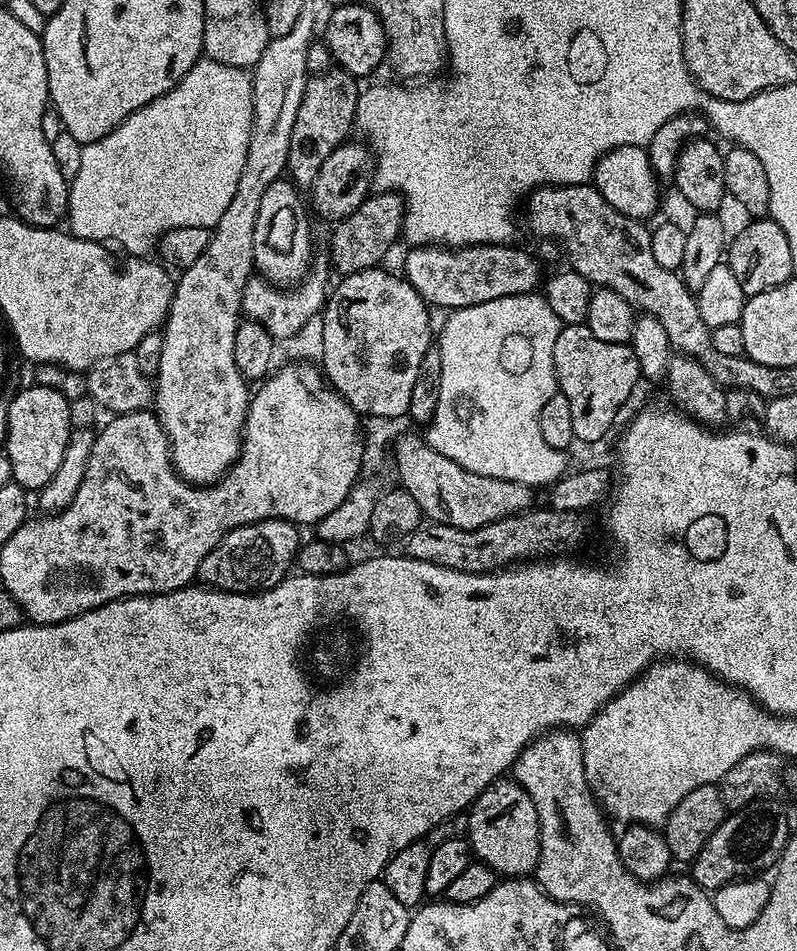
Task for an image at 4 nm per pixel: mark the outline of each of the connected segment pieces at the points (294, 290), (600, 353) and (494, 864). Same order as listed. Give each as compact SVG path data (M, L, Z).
M313 267L299 284L287 290L281 290L263 278L248 280L246 290L242 294L243 315L247 319L253 320L255 324L266 326L272 339L277 342L283 342L283 340L290 339L291 336L298 335L315 316L317 319L323 313L325 303L330 295L329 269L325 268Z
M570 324L561 327L558 342L554 342L554 370L558 391L570 402L570 414L574 421L574 434L579 443L596 444L612 428L616 415L624 408L624 403L632 396L636 383L641 383L638 358L634 358L631 343L615 344L602 342L590 334L587 324Z
M515 779L495 780L472 803L468 813L468 835L466 837L472 855L479 863L490 866L500 878L524 878L535 873L540 857L540 827L538 810Z

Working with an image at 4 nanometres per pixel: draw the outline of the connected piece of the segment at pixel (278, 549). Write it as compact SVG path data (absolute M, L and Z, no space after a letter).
M259 520L230 530L202 558L196 575L201 585L218 592L265 592L281 584L293 567L302 543L301 529L289 520Z

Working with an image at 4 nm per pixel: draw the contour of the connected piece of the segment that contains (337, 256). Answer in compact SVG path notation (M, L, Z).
M381 192L369 195L367 200L346 218L335 221L332 241L328 244L328 252L332 255L331 267L337 268L340 276L358 274L367 268L375 268L380 259L392 248L392 243L402 236L404 227L404 199L396 192Z

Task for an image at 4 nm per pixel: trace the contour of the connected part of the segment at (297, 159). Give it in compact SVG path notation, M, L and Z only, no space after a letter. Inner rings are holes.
M332 66L327 72L309 75L308 85L302 94L302 102L298 106L298 118L294 118L294 130L290 142L287 175L293 184L301 190L311 189L314 178L318 178L318 170L322 170L322 162L334 154L334 150L349 139L348 131L353 131L356 123L356 103L360 101L361 85L357 77L351 76L339 66Z

